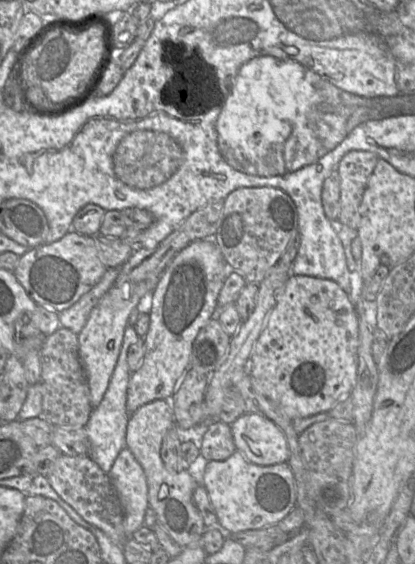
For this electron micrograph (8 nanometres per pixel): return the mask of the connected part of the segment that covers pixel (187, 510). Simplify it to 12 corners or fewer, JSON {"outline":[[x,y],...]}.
{"outline":[[171,399],[130,414],[126,447],[147,478],[157,523],[182,548],[206,530],[187,470],[169,472]]}

